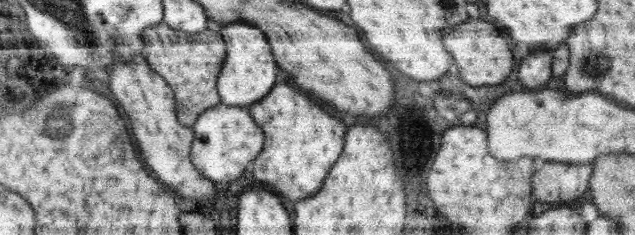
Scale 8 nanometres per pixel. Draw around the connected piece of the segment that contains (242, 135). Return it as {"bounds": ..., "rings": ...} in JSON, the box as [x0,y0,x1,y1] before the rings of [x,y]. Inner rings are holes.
{"bounds":[190,104,264,184],"rings":[[[217,104],[208,108],[195,120],[193,142],[190,150],[193,166],[208,180],[216,184],[230,184],[245,172],[245,169],[262,151],[264,134],[255,124],[247,107],[225,106]]]}

